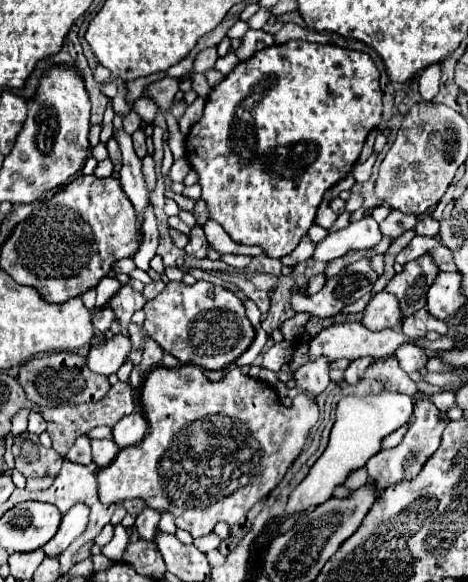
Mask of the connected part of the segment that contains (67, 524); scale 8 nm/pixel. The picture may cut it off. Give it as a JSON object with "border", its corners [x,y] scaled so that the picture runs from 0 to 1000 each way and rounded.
{"border":[[[160,864],[160,871],[152,871],[152,878],[135,885],[118,926],[109,926],[109,933],[100,933],[92,947],[109,957],[122,957],[130,947],[147,940],[147,933],[156,933],[182,912],[186,892],[190,892],[190,871],[182,864]]]}

